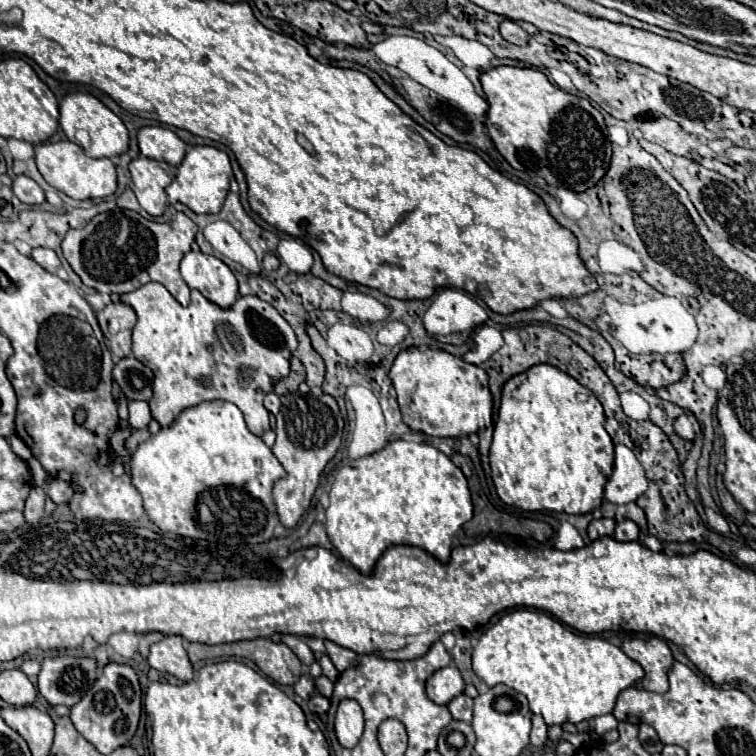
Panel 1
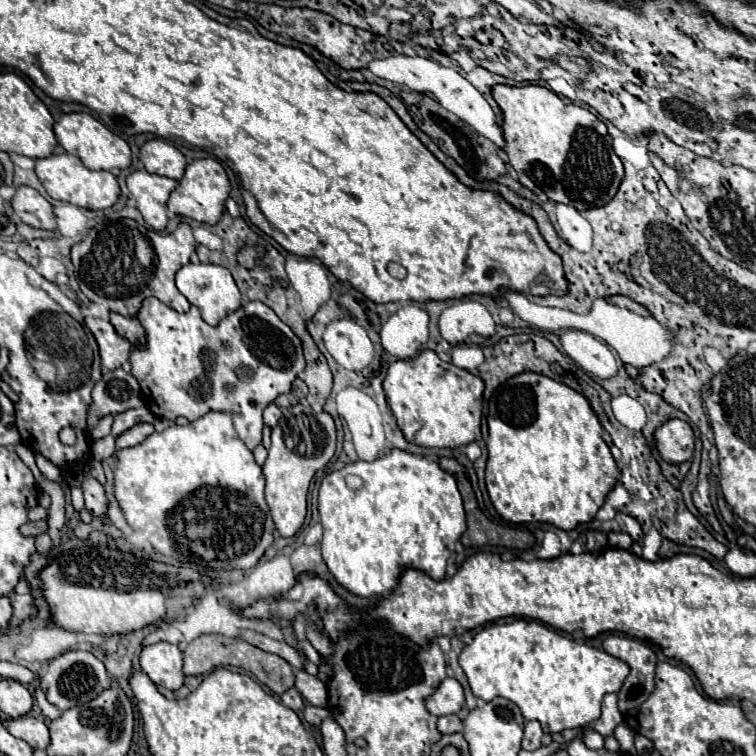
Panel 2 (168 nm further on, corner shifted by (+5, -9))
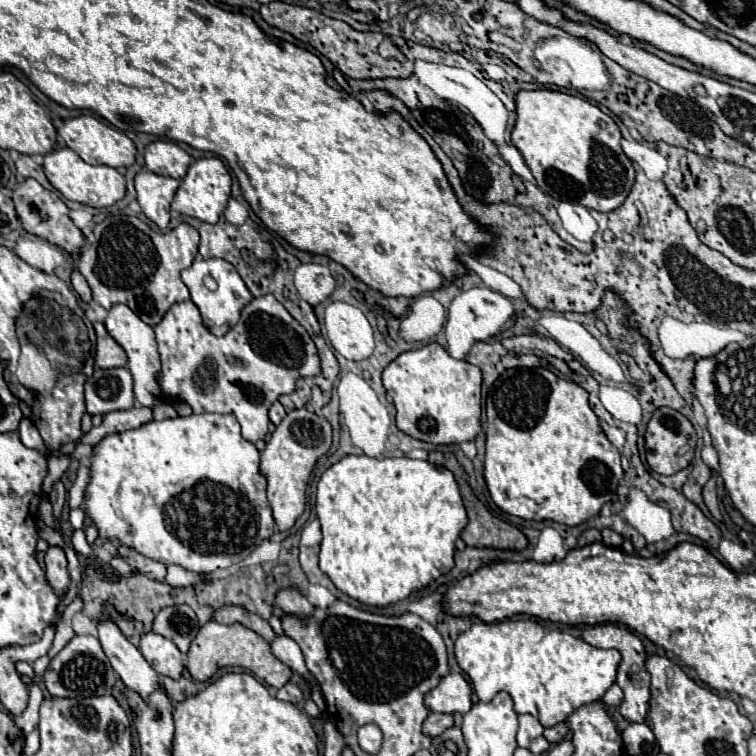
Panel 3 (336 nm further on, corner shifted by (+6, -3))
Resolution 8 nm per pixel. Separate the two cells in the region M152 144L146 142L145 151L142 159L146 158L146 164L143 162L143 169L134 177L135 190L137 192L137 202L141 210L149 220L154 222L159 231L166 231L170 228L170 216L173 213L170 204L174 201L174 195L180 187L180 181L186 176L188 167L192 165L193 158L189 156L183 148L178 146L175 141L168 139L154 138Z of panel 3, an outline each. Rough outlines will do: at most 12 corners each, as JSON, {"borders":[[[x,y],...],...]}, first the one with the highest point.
{"borders":[[[175,141],[146,142],[143,167],[181,181],[193,158]],[[143,168],[137,202],[159,231],[170,228],[180,181]]]}

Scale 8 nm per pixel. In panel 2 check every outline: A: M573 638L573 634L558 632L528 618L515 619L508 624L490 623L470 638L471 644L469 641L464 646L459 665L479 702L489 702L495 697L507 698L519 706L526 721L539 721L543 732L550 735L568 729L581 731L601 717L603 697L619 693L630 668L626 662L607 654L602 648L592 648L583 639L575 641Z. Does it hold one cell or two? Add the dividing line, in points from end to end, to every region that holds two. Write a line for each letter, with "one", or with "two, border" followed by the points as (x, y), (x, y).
A: one

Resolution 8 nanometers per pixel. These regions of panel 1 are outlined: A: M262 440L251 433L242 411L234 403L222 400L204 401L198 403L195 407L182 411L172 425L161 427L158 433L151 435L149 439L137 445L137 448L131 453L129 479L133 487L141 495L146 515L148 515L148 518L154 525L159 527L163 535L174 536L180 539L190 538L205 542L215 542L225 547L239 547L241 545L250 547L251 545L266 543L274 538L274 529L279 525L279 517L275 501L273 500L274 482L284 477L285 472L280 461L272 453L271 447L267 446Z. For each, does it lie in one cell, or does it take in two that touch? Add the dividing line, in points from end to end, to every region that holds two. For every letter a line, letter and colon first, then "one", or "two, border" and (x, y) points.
A: one

